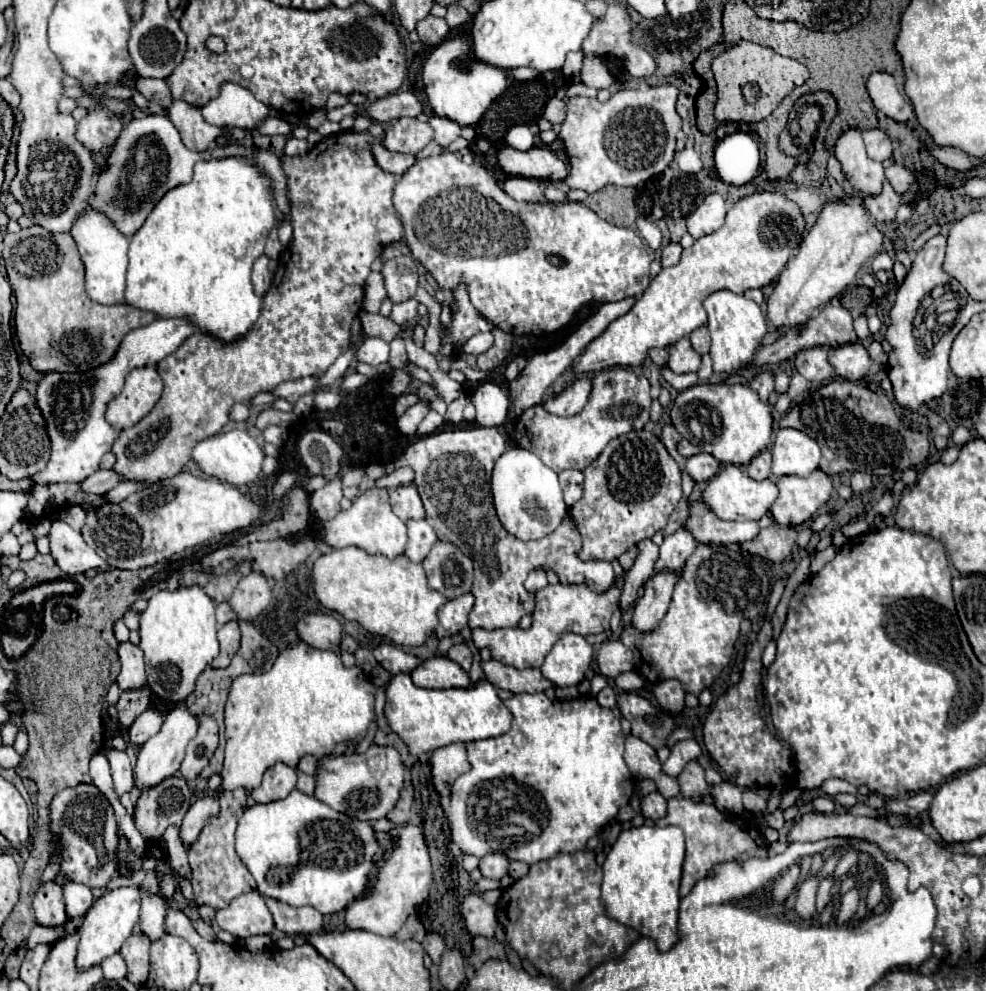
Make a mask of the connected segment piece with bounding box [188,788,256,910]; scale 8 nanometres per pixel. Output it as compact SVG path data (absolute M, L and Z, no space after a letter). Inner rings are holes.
M236 788L232 792L222 792L220 794L220 814L212 818L206 828L202 830L200 838L190 846L188 858L192 866L192 888L194 888L194 900L198 904L208 904L214 910L226 908L236 896L244 892L256 890L256 882L248 868L242 864L234 850L234 832L238 826L238 820L246 808L246 798L248 792L244 788Z

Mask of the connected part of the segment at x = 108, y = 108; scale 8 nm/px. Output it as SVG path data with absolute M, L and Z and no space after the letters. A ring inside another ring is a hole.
M102 100L102 106L90 110L90 114L78 122L76 138L90 150L102 154L102 162L98 170L104 168L108 152L112 150L116 138L120 136L122 128L132 120L132 106L124 104L122 100ZM122 114L122 118L114 118Z

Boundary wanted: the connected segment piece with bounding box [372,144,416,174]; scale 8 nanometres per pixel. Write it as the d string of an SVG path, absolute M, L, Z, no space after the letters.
M374 144L372 152L374 152L374 158L380 164L380 168L386 172L392 172L392 174L404 174L416 162L414 156L400 154L400 152L388 152L388 148L384 148L382 144Z

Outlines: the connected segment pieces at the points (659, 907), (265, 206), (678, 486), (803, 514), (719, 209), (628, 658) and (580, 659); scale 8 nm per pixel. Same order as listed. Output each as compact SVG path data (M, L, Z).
M638 826L622 830L602 866L602 902L612 920L658 940L660 952L678 944L680 876L684 832L678 826Z
M246 156L200 160L190 184L166 192L154 206L144 226L132 236L128 250L126 302L156 316L184 316L220 342L240 340L262 312L264 296L254 294L250 280L254 260L264 254L264 244L274 228L270 178Z
M632 430L632 432L624 434L624 436L612 438L612 440L608 442L608 446L602 450L602 454L584 470L584 476L586 476L586 480L584 480L584 496L582 496L580 502L576 502L576 504L570 508L570 516L576 520L576 526L578 526L580 536L582 536L584 548L582 548L582 552L580 552L580 558L584 558L584 560L608 560L608 562L610 562L610 560L618 558L622 552L626 552L628 548L636 546L640 540L652 538L658 530L664 530L664 526L666 526L670 514L674 512L678 500L682 498L682 476L680 476L680 468L678 468L676 460L666 452L666 448L664 448L664 444L660 442L660 438L658 438L656 434L652 434L652 432L648 432L648 430L638 430L638 432Z
M816 470L806 478L782 476L776 484L780 494L770 512L780 526L800 526L810 522L832 494L832 482L822 470Z
M708 194L704 202L694 210L694 214L688 218L688 232L690 236L702 238L706 234L716 232L726 218L726 204L720 194Z
M610 640L604 642L598 650L598 670L606 678L616 678L622 672L634 670L634 660L632 660L632 650L624 646L620 640Z
M562 636L542 664L542 674L554 686L576 686L590 668L594 650L584 636Z

